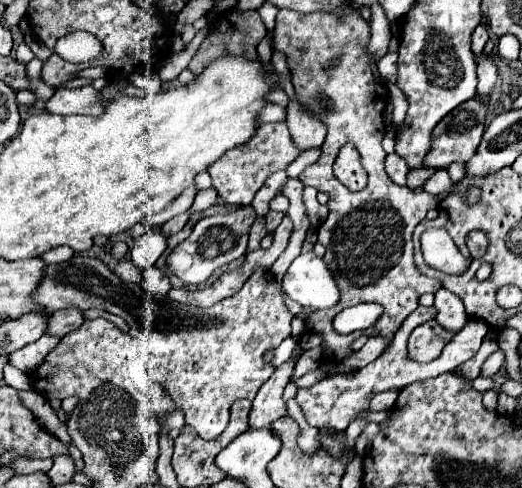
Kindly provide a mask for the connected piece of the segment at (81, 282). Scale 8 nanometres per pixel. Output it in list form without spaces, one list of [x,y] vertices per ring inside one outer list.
[[[82,255],[82,257],[72,257],[62,265],[48,265],[42,287],[36,289],[34,299],[40,305],[44,305],[50,313],[56,309],[76,307],[82,313],[88,309],[104,309],[108,313],[122,317],[130,327],[130,335],[148,343],[150,347],[150,359],[148,359],[150,377],[154,377],[154,381],[166,389],[166,393],[182,409],[186,425],[194,427],[202,439],[216,439],[226,429],[230,419],[230,407],[234,401],[238,399],[252,401],[256,397],[258,389],[266,383],[270,373],[275,371],[275,367],[264,361],[264,353],[278,347],[286,337],[290,337],[290,321],[292,321],[290,313],[286,313],[282,293],[270,269],[256,269],[236,295],[222,299],[220,303],[208,309],[200,309],[200,307],[184,307],[176,301],[170,301],[168,297],[154,297],[152,293],[142,293],[142,285],[124,283],[102,261]]]

